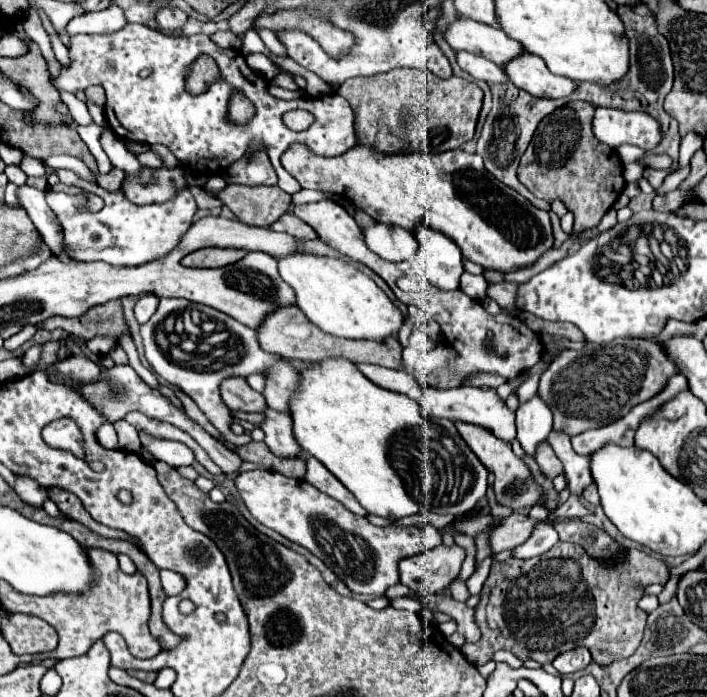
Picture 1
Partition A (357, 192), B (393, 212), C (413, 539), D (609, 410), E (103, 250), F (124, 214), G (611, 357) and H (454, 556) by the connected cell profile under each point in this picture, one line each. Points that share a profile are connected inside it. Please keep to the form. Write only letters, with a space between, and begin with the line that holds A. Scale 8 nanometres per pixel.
A B
C
D G
E F
H

